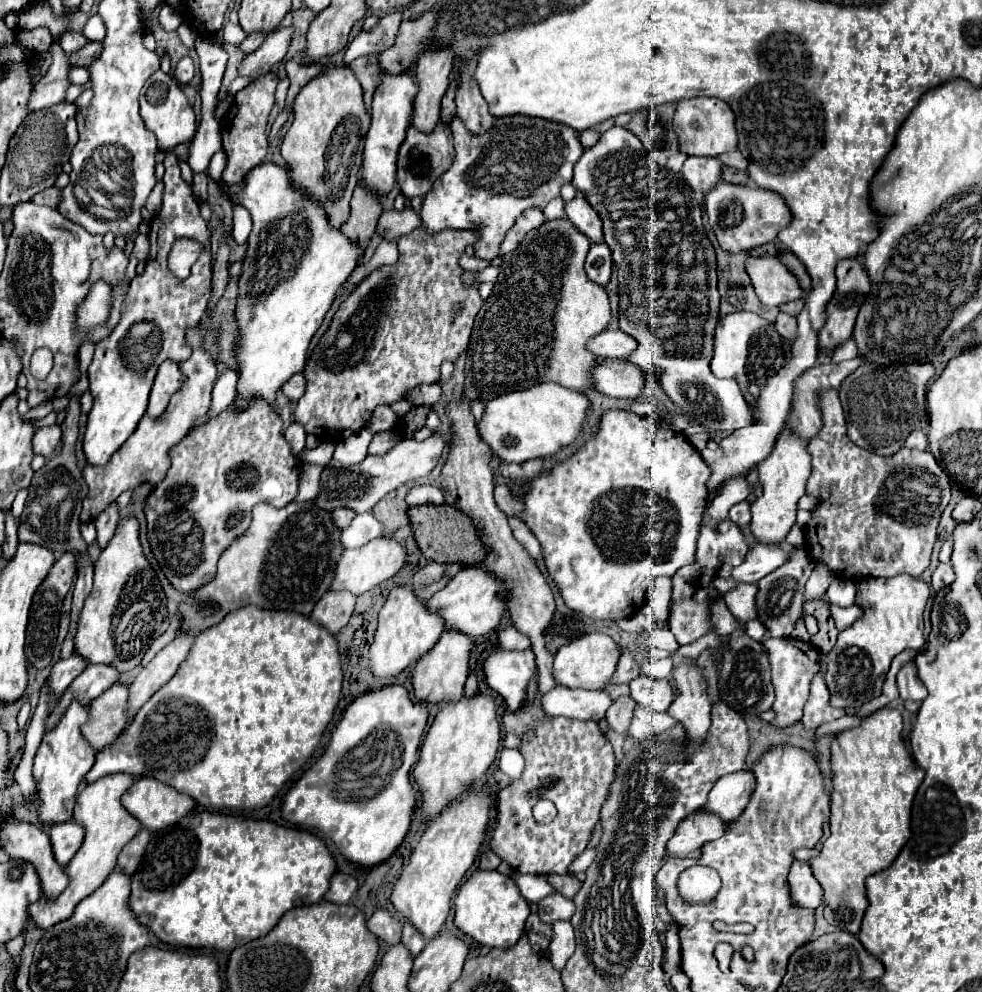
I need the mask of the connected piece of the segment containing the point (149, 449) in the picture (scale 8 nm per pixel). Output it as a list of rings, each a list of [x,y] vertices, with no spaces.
[[[202,327],[188,331],[188,343],[192,343],[194,353],[188,361],[180,363],[180,369],[186,373],[186,383],[176,395],[172,395],[168,409],[158,419],[142,419],[136,435],[132,435],[132,439],[128,439],[128,443],[124,443],[124,447],[120,447],[120,451],[116,451],[116,455],[112,455],[112,459],[104,467],[102,465],[86,465],[84,467],[84,481],[90,489],[90,493],[86,495],[84,507],[80,513],[82,523],[94,521],[112,501],[116,501],[120,497],[120,493],[124,493],[128,489],[136,489],[146,481],[158,485],[170,467],[168,451],[174,445],[178,445],[188,435],[192,425],[196,425],[206,415],[206,411],[210,407],[214,379],[216,379],[216,363],[202,349],[202,343],[204,343]]]

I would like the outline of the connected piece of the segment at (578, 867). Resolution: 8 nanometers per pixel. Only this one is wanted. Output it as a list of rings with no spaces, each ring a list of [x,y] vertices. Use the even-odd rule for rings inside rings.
[[[586,849],[584,853],[580,853],[580,855],[572,861],[572,867],[568,867],[568,871],[574,873],[574,875],[586,871],[586,869],[590,867],[590,863],[592,863],[594,857],[596,857],[596,851],[594,851],[594,849]]]

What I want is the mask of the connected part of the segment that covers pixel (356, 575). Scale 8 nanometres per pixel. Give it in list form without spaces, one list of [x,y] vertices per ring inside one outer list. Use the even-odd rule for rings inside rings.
[[[378,537],[378,539],[372,539],[370,543],[366,543],[364,547],[346,549],[346,551],[342,551],[342,557],[336,563],[336,571],[334,571],[330,589],[350,591],[352,595],[362,595],[362,593],[370,591],[372,587],[380,585],[382,581],[388,581],[390,577],[394,577],[400,571],[400,567],[404,565],[404,559],[406,559],[406,549],[390,537]]]

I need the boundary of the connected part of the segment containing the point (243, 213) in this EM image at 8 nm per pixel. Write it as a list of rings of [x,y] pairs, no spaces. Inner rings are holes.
[[[233,205],[233,231],[232,238],[240,246],[246,243],[252,229],[249,212],[241,205]]]

